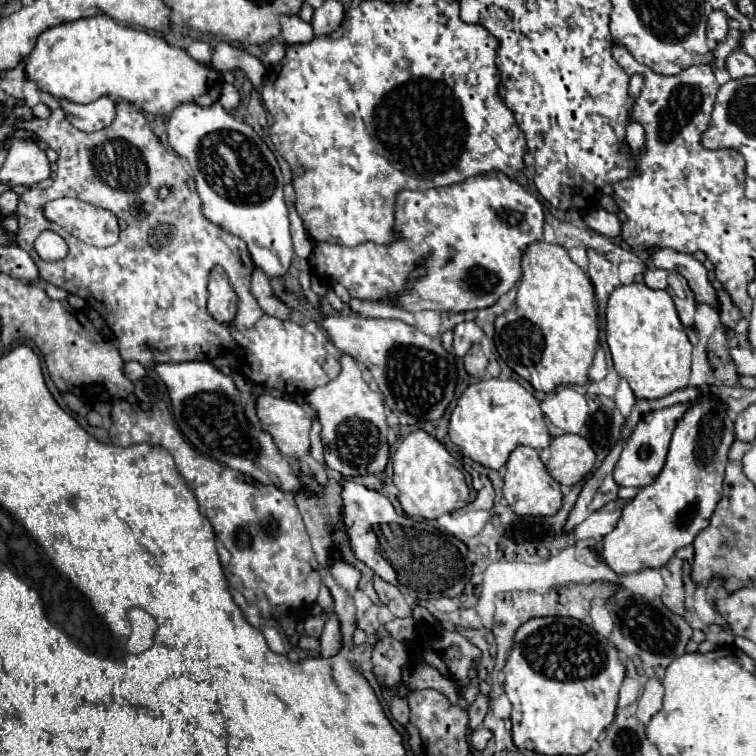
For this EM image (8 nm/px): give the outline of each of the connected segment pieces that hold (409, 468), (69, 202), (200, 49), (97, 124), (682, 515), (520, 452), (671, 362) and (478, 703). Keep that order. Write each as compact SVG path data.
M414 431L402 439L398 449L392 455L394 465L394 485L398 487L398 501L406 515L410 517L424 517L424 519L438 519L446 513L466 507L474 500L472 487L467 484L464 470L460 461L454 459L432 435L424 431Z
M64 197L45 205L49 220L74 237L94 247L108 247L118 241L118 219L114 213L77 198Z
M194 41L190 45L190 57L206 67L212 67L212 55L210 55L210 47L204 41Z
M100 97L98 101L88 105L70 103L66 99L62 99L60 103L68 121L80 131L92 133L102 127L108 127L114 121L114 101L110 97Z
M710 397L694 403L676 425L668 461L656 481L642 487L638 495L624 505L614 531L604 537L604 545L598 549L600 561L616 575L630 575L648 567L662 567L678 549L690 545L694 537L708 527L710 515L722 497L724 465L732 441L734 423L728 419L724 405Z
M516 447L510 453L510 459L506 463L504 473L504 489L502 489L508 505L516 515L534 515L534 517L546 517L556 515L562 507L562 491L560 485L552 479L552 475L546 471L540 455L532 447Z
M630 283L620 285L612 291L606 309L606 335L608 347L612 353L614 369L622 379L626 379L638 399L658 399L666 397L676 389L688 385L690 377L690 361L692 361L692 345L688 341L686 329L678 319L676 305L668 291L654 291L644 283Z
M478 695L478 697L476 697L476 701L468 707L468 715L470 715L470 729L472 729L472 731L476 731L476 729L482 725L482 721L484 721L486 713L488 713L488 697L486 697L486 695Z

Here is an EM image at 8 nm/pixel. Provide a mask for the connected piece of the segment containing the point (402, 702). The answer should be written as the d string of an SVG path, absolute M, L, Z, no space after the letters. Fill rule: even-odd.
M394 697L392 705L390 705L390 713L392 717L400 723L400 725L408 725L408 701L402 697Z

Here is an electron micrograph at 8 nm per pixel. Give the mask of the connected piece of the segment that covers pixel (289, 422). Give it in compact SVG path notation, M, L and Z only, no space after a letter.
M262 393L256 397L256 415L262 429L274 437L274 443L282 455L300 459L308 453L312 417L302 405Z

